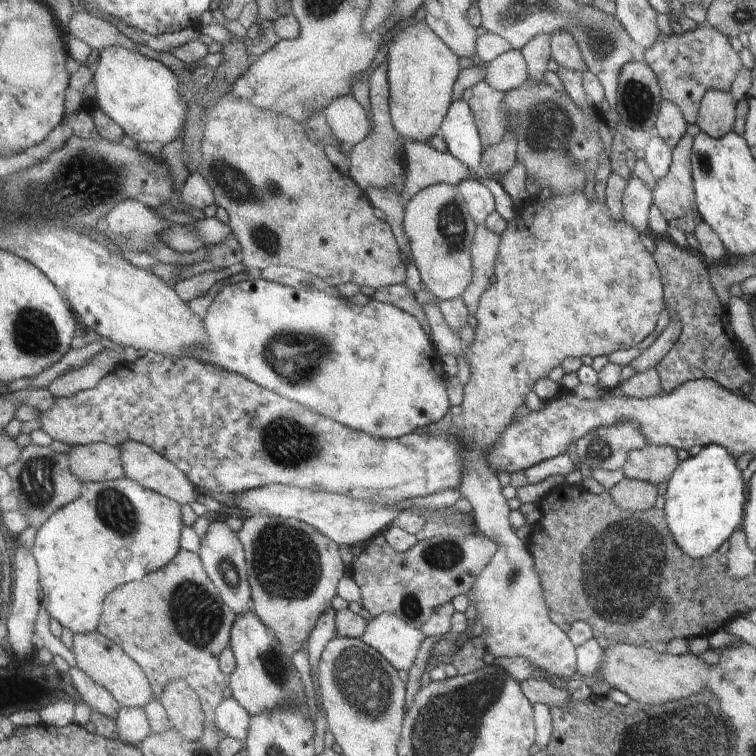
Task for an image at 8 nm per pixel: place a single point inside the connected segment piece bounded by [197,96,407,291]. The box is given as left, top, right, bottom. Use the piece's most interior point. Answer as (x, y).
(287, 204)

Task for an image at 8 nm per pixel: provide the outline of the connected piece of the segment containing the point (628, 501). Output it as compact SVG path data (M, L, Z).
M625 477L607 493L611 500L624 511L646 511L654 506L657 498L655 486L643 480Z

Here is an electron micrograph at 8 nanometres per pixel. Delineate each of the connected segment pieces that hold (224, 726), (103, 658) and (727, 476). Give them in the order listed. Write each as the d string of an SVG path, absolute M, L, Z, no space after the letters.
M233 696L225 699L216 710L216 723L225 736L244 741L248 737L250 712Z
M98 630L86 635L73 636L73 652L77 666L93 680L111 691L123 707L143 708L157 698L151 680L138 661L133 660L115 641Z
M707 445L675 467L667 480L664 517L673 542L685 556L699 559L709 556L739 528L746 499L741 471L733 458L719 445Z

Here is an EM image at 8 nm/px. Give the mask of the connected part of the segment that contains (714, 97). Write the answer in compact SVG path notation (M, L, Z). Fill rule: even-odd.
M707 89L698 104L698 115L695 124L712 139L718 139L731 132L735 111L735 102L727 91Z

